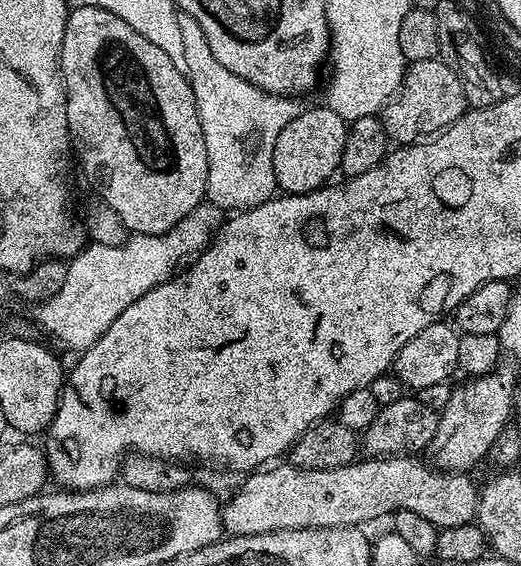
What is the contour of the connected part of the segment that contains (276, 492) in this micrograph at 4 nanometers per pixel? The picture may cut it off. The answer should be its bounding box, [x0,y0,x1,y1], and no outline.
[222,455,480,537]

